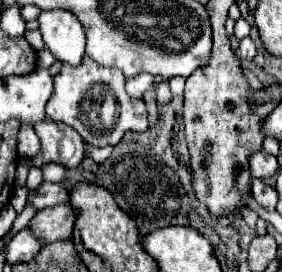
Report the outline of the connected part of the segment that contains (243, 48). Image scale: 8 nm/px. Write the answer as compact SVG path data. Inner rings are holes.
M245 37L245 39L241 39L239 41L239 57L241 59L253 59L255 57L255 43L253 43L253 39L251 37Z

